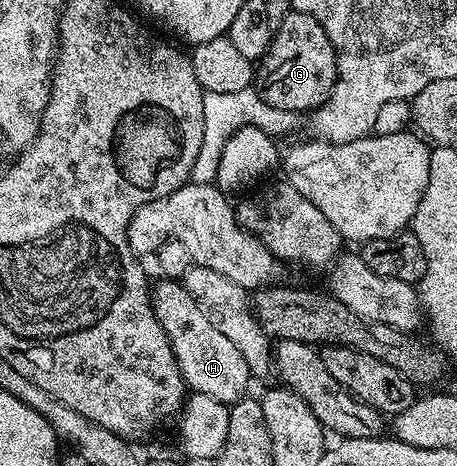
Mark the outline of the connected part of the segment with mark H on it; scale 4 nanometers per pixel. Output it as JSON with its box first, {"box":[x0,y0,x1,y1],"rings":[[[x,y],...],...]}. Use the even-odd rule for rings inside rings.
{"box":[151,279,251,406],"rings":[[[161,279],[158,282],[151,289],[153,310],[171,343],[186,386],[192,392],[211,395],[211,399],[219,399],[227,406],[240,401],[246,396],[248,389],[245,388],[251,382],[247,359],[243,359],[235,343],[231,343],[231,339],[227,339],[227,335],[223,335],[211,323],[211,319],[199,307],[199,303],[191,299],[180,280]]]}

